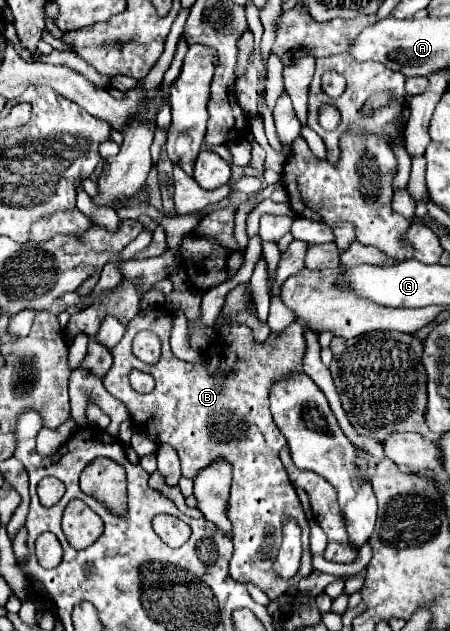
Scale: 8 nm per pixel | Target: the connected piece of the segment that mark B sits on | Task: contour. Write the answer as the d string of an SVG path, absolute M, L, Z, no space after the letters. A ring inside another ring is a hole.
M151 307L151 309L141 309L133 321L127 325L127 331L123 335L123 339L119 341L117 347L113 347L113 367L109 369L109 373L103 379L105 389L119 401L123 401L133 417L135 429L139 427L141 433L145 433L153 443L155 449L153 453L159 451L159 447L163 443L171 445L179 459L181 459L181 471L189 471L189 457L213 457L213 461L227 461L233 469L233 483L231 483L231 499L229 499L229 521L233 523L233 557L229 561L229 571L233 575L233 579L237 579L239 583L253 583L257 585L271 601L277 599L279 595L283 595L291 585L295 585L297 581L301 581L303 577L307 577L311 573L311 551L309 551L309 525L305 519L305 513L301 509L299 497L295 493L295 487L291 485L283 463L279 459L279 451L281 447L287 443L283 433L277 431L277 425L271 417L269 411L269 389L275 383L277 377L287 377L293 371L301 371L303 365L303 355L305 355L305 337L303 337L303 327L301 323L293 321L289 327L285 327L281 333L277 335L269 335L267 341L263 343L255 343L251 329L247 325L241 323L229 323L225 319L225 329L227 329L227 337L219 339L217 343L209 345L209 349L205 351L205 355L201 357L199 363L185 363L179 361L169 347L169 337L171 337L171 311L167 311L165 307ZM149 329L153 333L157 333L161 337L163 343L163 353L159 363L155 365L145 365L143 361L139 361L133 353L131 353L131 341L133 337L143 331ZM133 369L141 369L147 371L149 375L155 377L157 385L155 391L149 395L141 395L135 393L129 385L129 373ZM283 519L295 519L297 525L301 527L301 541L303 541L303 555L301 555L301 565L299 565L299 573L291 579L283 579L275 573L273 563L275 557L279 553L279 545L281 545L281 537L283 537Z

